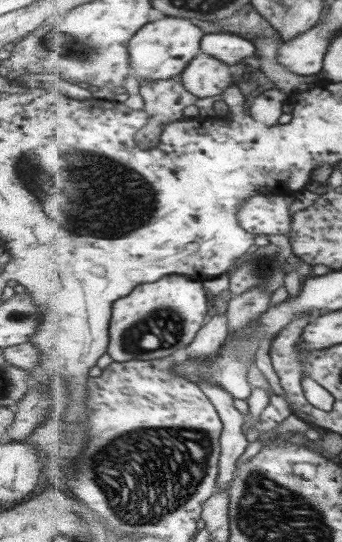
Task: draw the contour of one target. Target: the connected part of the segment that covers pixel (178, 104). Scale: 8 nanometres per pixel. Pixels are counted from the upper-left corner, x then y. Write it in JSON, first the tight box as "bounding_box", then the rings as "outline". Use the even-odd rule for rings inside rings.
{"bounding_box":[134,76,198,150],"outline":[[[182,76],[139,82],[139,94],[145,103],[142,110],[150,118],[148,124],[140,128],[134,140],[142,150],[156,149],[159,146],[163,127],[178,120],[183,121],[184,108],[198,104],[198,97],[185,87]]]}

